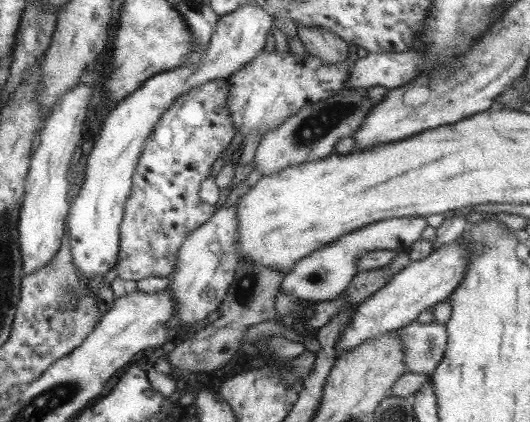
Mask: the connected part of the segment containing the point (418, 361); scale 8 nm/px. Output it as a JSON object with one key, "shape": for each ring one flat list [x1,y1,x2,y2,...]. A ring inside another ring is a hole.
{"shape":[[413,321,397,332,401,340,405,371,429,376,441,361,447,343,444,324,420,324]]}

